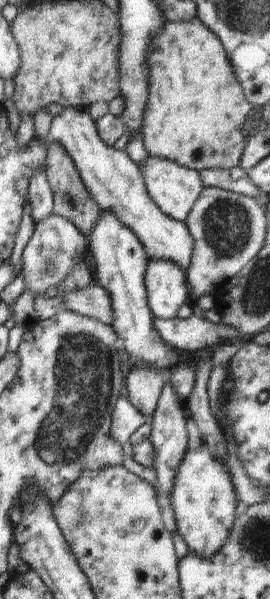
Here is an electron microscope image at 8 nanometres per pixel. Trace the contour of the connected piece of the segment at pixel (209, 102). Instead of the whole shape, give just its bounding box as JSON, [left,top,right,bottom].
[141,16,253,171]

